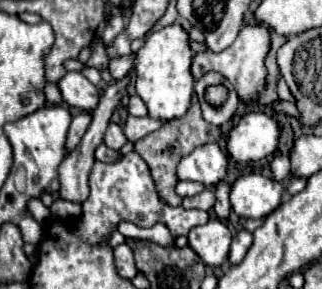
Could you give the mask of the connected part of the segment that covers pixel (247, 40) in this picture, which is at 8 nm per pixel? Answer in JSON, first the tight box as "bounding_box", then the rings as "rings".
{"bounding_box":[191,25,271,105],"rings":[[[245,25],[237,39],[233,41],[233,45],[229,45],[227,49],[213,53],[211,49],[199,51],[193,55],[193,63],[191,63],[191,73],[195,77],[195,81],[201,79],[201,75],[209,73],[209,71],[217,71],[221,73],[237,91],[239,99],[245,105],[251,105],[263,91],[267,85],[267,67],[265,67],[265,57],[267,51],[271,49],[271,33],[265,25]]]}

